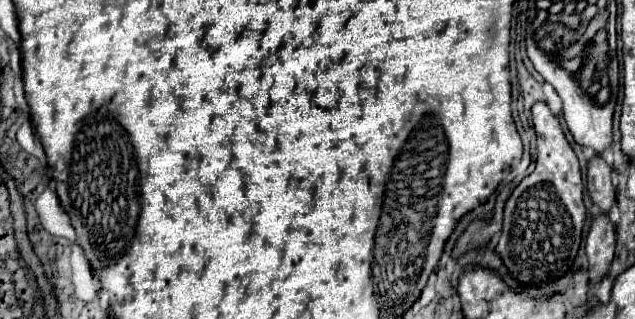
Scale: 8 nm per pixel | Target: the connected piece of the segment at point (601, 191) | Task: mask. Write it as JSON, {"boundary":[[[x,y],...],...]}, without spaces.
{"boundary":[[[595,154],[589,160],[587,166],[587,188],[591,194],[591,200],[601,206],[603,212],[607,212],[615,200],[615,188],[611,182],[611,168],[603,160],[603,156]]]}

